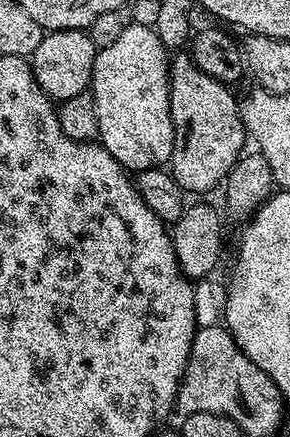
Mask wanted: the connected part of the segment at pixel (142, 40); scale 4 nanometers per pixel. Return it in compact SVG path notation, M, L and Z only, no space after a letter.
M133 21L123 26L122 32L111 44L98 48L89 90L94 96L98 118L98 139L102 146L116 157L121 167L137 173L153 167L166 167L174 152L174 126L170 112L170 65L172 59L158 32Z

